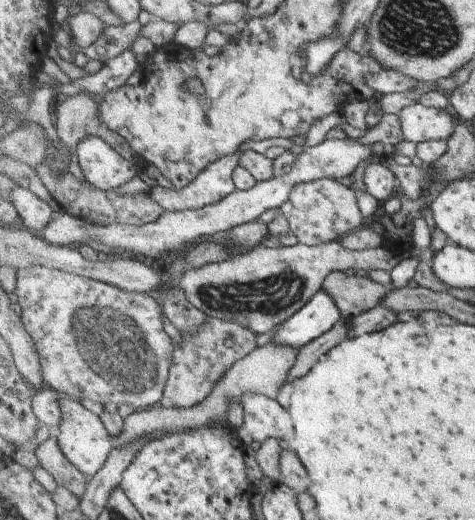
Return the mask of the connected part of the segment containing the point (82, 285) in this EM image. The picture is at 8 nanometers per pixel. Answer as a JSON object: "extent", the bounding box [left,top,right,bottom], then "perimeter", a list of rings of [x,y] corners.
{"extent":[16,266,175,411],"perimeter":[[[33,266],[33,268],[28,269],[18,269],[18,281],[16,286],[16,295],[17,295],[17,302],[21,307],[22,310],[22,318],[23,322],[25,324],[25,328],[29,331],[29,334],[32,334],[32,337],[34,338],[36,342],[36,346],[38,347],[38,351],[40,354],[41,359],[41,368],[44,370],[43,372],[43,380],[49,384],[52,389],[57,390],[60,394],[66,395],[69,397],[74,397],[75,399],[82,400],[84,398],[88,398],[89,400],[96,401],[99,403],[105,404],[105,406],[131,406],[134,410],[142,411],[142,410],[151,410],[153,406],[157,406],[158,404],[161,404],[162,398],[165,394],[165,386],[168,382],[170,369],[173,364],[173,352],[175,351],[175,343],[171,339],[171,336],[165,332],[165,322],[163,322],[163,314],[164,309],[157,304],[157,300],[153,298],[153,296],[147,294],[147,293],[141,293],[141,292],[129,292],[126,290],[123,290],[122,288],[119,288],[115,285],[109,284],[107,282],[95,280],[93,278],[87,278],[83,275],[77,275],[73,272],[67,272],[63,270],[59,270],[57,268],[47,268],[46,266]]]}

